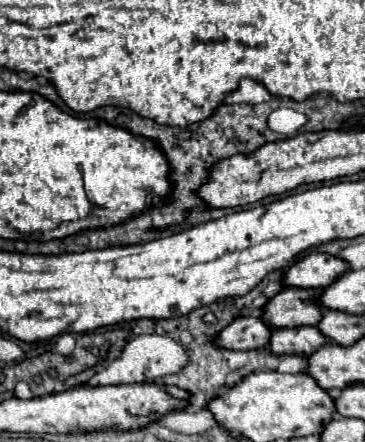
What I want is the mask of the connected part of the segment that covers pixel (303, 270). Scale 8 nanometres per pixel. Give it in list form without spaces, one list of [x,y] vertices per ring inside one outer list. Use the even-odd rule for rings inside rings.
[[[311,252],[299,258],[297,262],[293,262],[285,270],[283,284],[297,286],[297,288],[325,288],[347,270],[349,266],[341,258],[331,256],[331,254]]]

